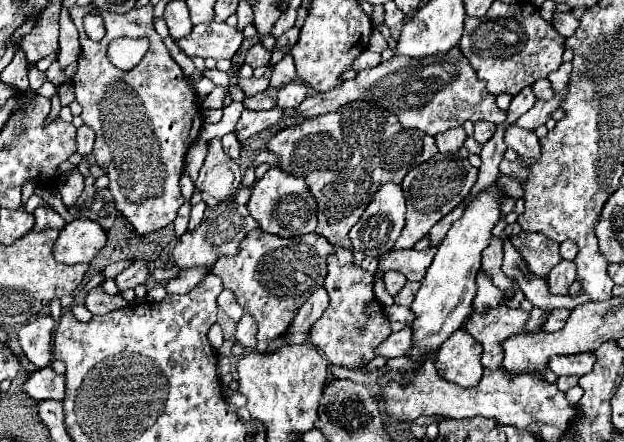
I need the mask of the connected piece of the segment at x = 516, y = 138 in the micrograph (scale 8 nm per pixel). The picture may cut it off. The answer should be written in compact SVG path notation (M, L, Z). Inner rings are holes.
M514 124L514 126L510 126L506 130L504 140L506 140L508 148L516 150L524 158L530 158L530 160L538 160L540 158L540 142L538 142L538 138L536 138L534 132L518 128Z

